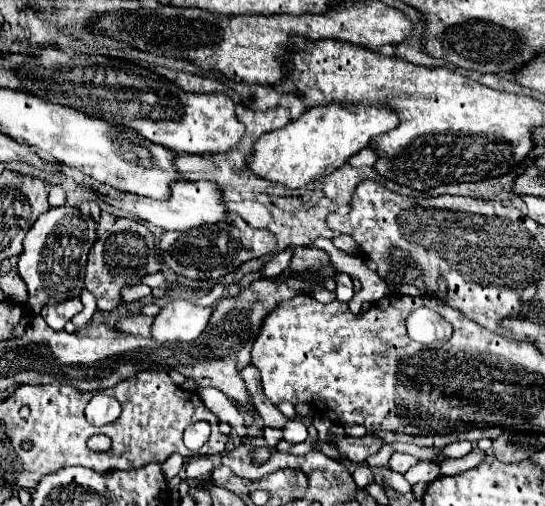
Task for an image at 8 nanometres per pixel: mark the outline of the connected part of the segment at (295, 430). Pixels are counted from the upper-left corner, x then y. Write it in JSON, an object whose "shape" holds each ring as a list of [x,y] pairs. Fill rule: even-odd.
{"shape":[[[288,421],[286,427],[282,427],[282,433],[286,437],[286,441],[292,441],[292,443],[300,443],[308,437],[308,431],[306,431],[306,425],[302,421]]]}

